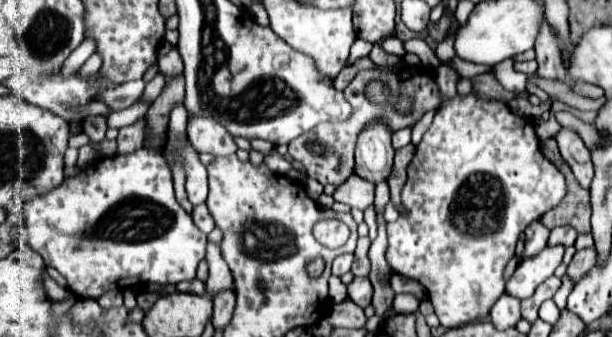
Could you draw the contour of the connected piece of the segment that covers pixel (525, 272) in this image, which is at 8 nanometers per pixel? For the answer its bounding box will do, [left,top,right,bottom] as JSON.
[507,246,565,298]

